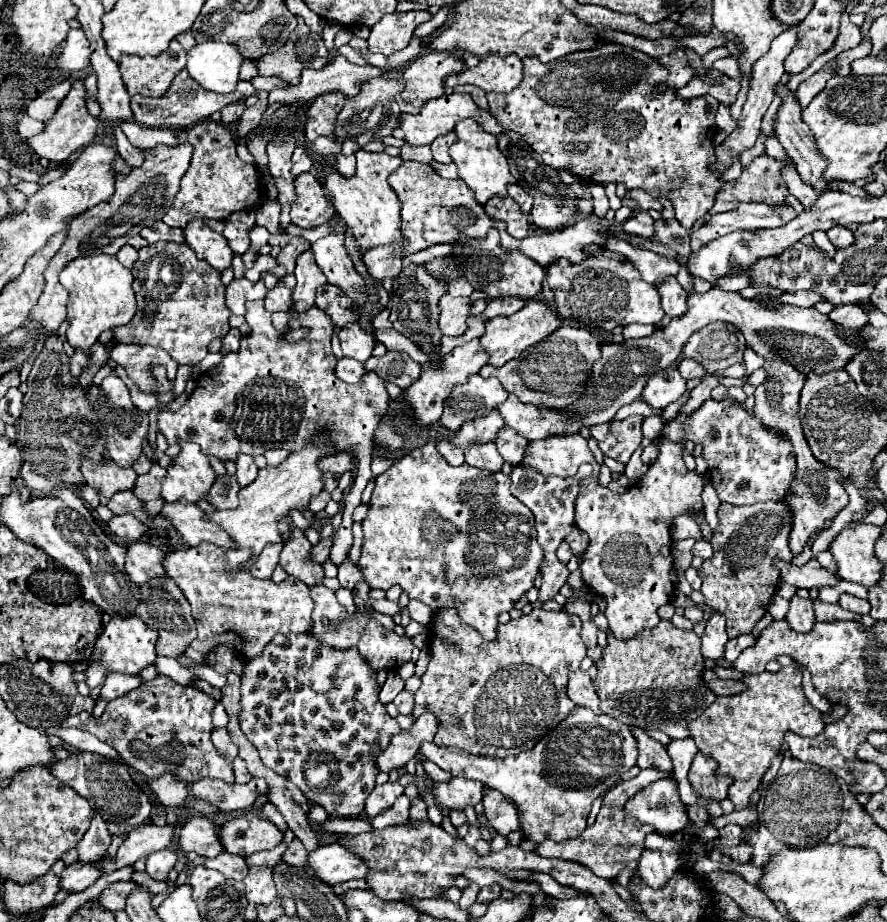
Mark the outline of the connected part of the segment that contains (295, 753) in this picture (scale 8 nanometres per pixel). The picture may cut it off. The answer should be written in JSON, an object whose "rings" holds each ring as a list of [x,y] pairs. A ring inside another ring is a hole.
{"rings":[[[276,634],[276,638],[272,638],[272,642],[264,646],[264,654],[260,658],[252,658],[252,662],[244,664],[240,692],[242,698],[238,720],[246,738],[258,748],[264,766],[288,778],[294,786],[302,790],[302,794],[312,804],[322,806],[328,812],[328,816],[358,816],[364,810],[366,796],[376,786],[376,756],[388,746],[390,738],[400,732],[398,722],[388,716],[386,708],[378,700],[380,688],[376,684],[376,672],[360,656],[358,648],[328,648],[310,634]],[[314,753],[319,753],[320,759],[327,756],[331,761],[336,760],[336,784],[328,788],[314,788],[308,784],[304,770],[308,766],[308,761],[314,758]]]}

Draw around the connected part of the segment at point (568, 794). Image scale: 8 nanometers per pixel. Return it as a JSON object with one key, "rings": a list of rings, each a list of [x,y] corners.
{"rings":[[[576,706],[576,710],[572,710],[572,714],[564,722],[560,722],[560,726],[556,726],[556,730],[550,730],[550,734],[546,734],[532,750],[526,750],[524,754],[518,754],[518,756],[508,756],[508,758],[472,756],[464,750],[456,750],[454,746],[442,748],[442,746],[436,746],[434,742],[422,742],[418,750],[418,758],[420,760],[426,758],[438,764],[442,770],[450,772],[452,776],[472,778],[472,780],[484,782],[488,788],[502,792],[516,806],[522,832],[530,840],[560,842],[582,834],[582,830],[586,828],[586,816],[590,812],[592,802],[598,796],[604,796],[612,786],[616,786],[616,780],[620,782],[620,776],[636,764],[636,756],[638,756],[636,750],[638,750],[636,738],[632,738],[632,730],[628,726],[624,726],[622,722],[616,722],[606,714],[594,714],[588,708]]]}

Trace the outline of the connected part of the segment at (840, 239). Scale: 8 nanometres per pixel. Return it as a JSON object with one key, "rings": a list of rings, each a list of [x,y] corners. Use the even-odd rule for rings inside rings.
{"rings":[[[832,226],[826,234],[828,234],[828,238],[830,238],[830,242],[834,246],[850,246],[854,242],[852,232],[848,228],[844,228],[844,226]]]}

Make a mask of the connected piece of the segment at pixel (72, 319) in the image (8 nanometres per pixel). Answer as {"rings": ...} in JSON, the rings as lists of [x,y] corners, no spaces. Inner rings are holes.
{"rings":[[[98,254],[98,256],[74,258],[60,272],[60,284],[66,288],[70,296],[66,306],[68,310],[66,320],[70,324],[66,338],[70,346],[80,348],[82,352],[90,350],[90,346],[96,342],[100,332],[118,324],[128,324],[136,312],[136,300],[130,288],[132,274],[126,266],[118,262],[116,256]]]}

